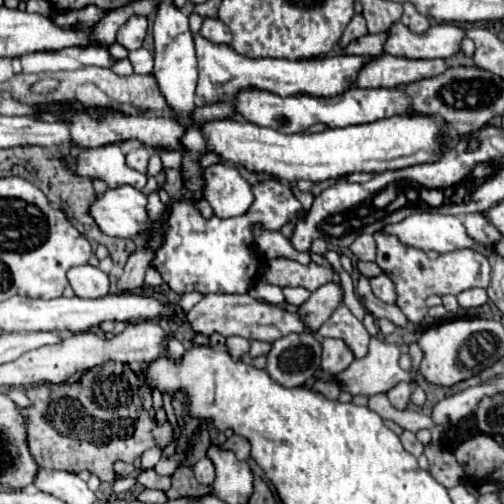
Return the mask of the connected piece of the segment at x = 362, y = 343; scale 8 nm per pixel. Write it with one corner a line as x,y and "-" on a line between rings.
341,303
333,315
321,325
317,331
321,337
337,337
343,339
355,357
365,357
369,347
369,333
363,327
363,323
347,309
345,303

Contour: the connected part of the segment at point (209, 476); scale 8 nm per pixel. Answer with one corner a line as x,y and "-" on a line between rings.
209,457
199,459
199,461
195,463
193,471
195,471
195,479
197,479
199,483
203,483
203,485
211,485
211,483
215,481
215,465
213,465
213,461
211,461

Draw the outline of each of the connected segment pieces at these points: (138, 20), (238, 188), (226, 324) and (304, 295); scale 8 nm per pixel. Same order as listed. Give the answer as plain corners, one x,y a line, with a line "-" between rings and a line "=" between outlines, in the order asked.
131,17
119,31
117,31
117,43
123,45
125,49
133,51
143,45
147,33
147,19
145,17
=
217,163
203,171
203,197
213,207
217,217
237,217
247,213
253,203
251,185
239,175
231,163
=
209,293
191,311
187,311
185,317
187,317
191,329
197,333
203,333
203,335
213,335
213,333
221,333
223,337
241,335
247,339
259,339
259,341
269,341
269,343
273,343
275,339
281,339
289,333
309,331
295,313
287,313
285,309
281,309
277,305
257,301
251,295
=
285,287
283,295
291,305
299,305
299,299
309,299
309,291
305,287

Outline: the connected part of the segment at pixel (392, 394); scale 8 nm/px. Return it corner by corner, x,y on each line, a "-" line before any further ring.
397,383
393,389
387,391
387,397
389,397
393,407
405,409
409,403
409,397
411,397
411,385
409,383

